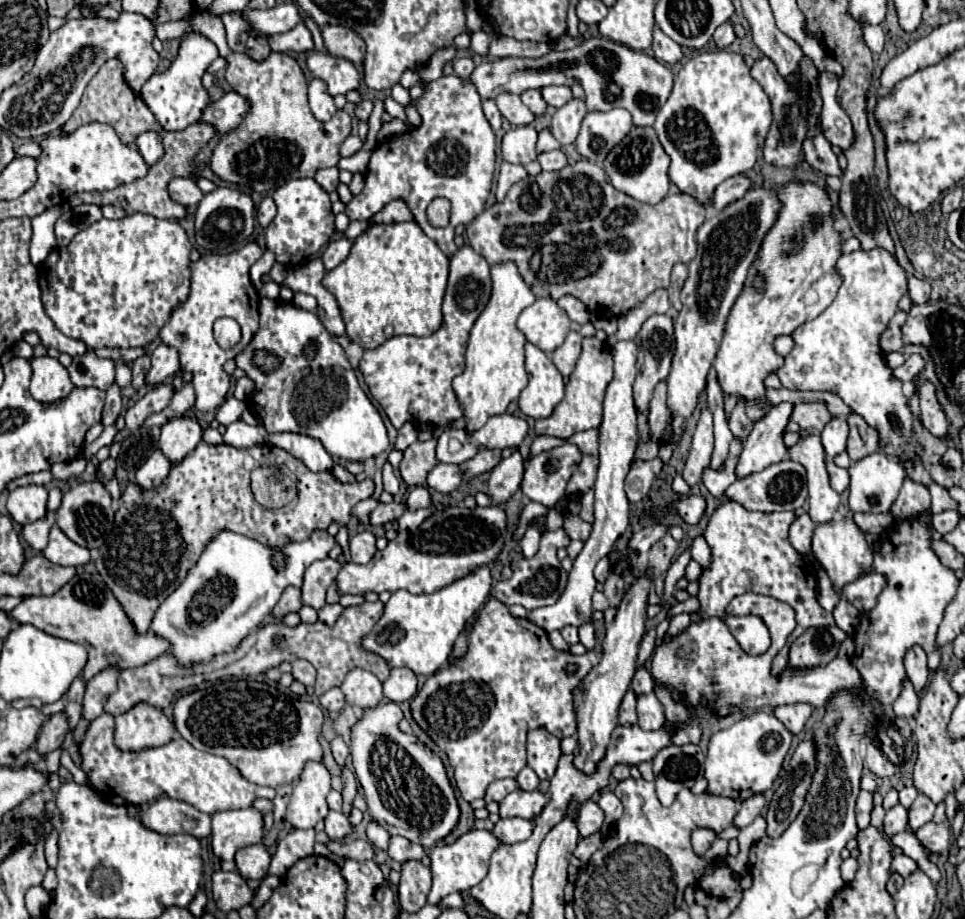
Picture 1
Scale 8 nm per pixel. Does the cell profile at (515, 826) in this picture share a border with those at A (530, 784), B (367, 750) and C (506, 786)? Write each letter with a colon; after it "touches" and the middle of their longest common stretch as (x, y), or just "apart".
A: apart
B: apart
C: apart

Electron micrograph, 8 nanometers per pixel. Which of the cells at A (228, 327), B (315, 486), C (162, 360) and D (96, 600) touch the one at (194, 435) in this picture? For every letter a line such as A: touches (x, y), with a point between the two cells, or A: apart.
A: apart
B: touches (187, 452)
C: apart
D: apart

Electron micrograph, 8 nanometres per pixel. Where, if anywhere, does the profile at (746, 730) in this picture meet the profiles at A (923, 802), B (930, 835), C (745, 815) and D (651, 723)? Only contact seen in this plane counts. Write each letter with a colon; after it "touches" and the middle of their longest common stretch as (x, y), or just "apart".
A: apart
B: apart
C: touches (751, 796)
D: apart

